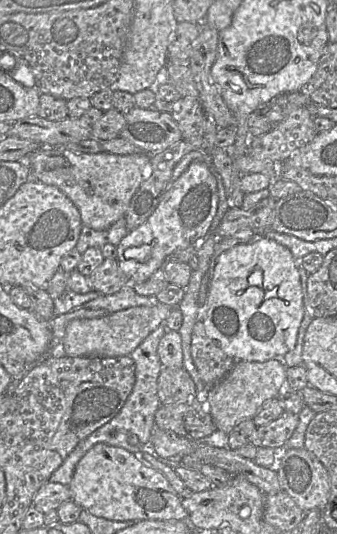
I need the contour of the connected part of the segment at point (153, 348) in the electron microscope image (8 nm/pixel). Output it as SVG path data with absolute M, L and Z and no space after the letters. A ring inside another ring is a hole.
M165 324L158 326L140 343L140 345L138 345L138 347L136 347L134 351L131 352L131 354L129 354L135 364L135 383L125 404L115 417L82 440L74 448L63 464L52 473L49 481L69 486L78 462L87 451L97 443L105 443L111 446L121 447L134 454L141 450L143 445L151 443L151 436L155 430L155 413L161 406L157 391L158 378L163 366L158 355L158 345L167 330ZM130 434L138 437L139 443L136 446L129 444L127 438Z

